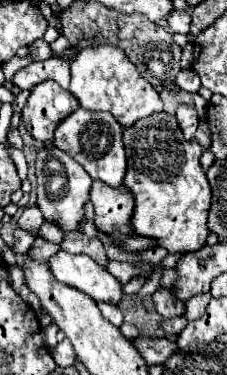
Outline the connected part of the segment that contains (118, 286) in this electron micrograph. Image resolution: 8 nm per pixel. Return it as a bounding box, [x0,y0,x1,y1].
[49,250,123,304]

